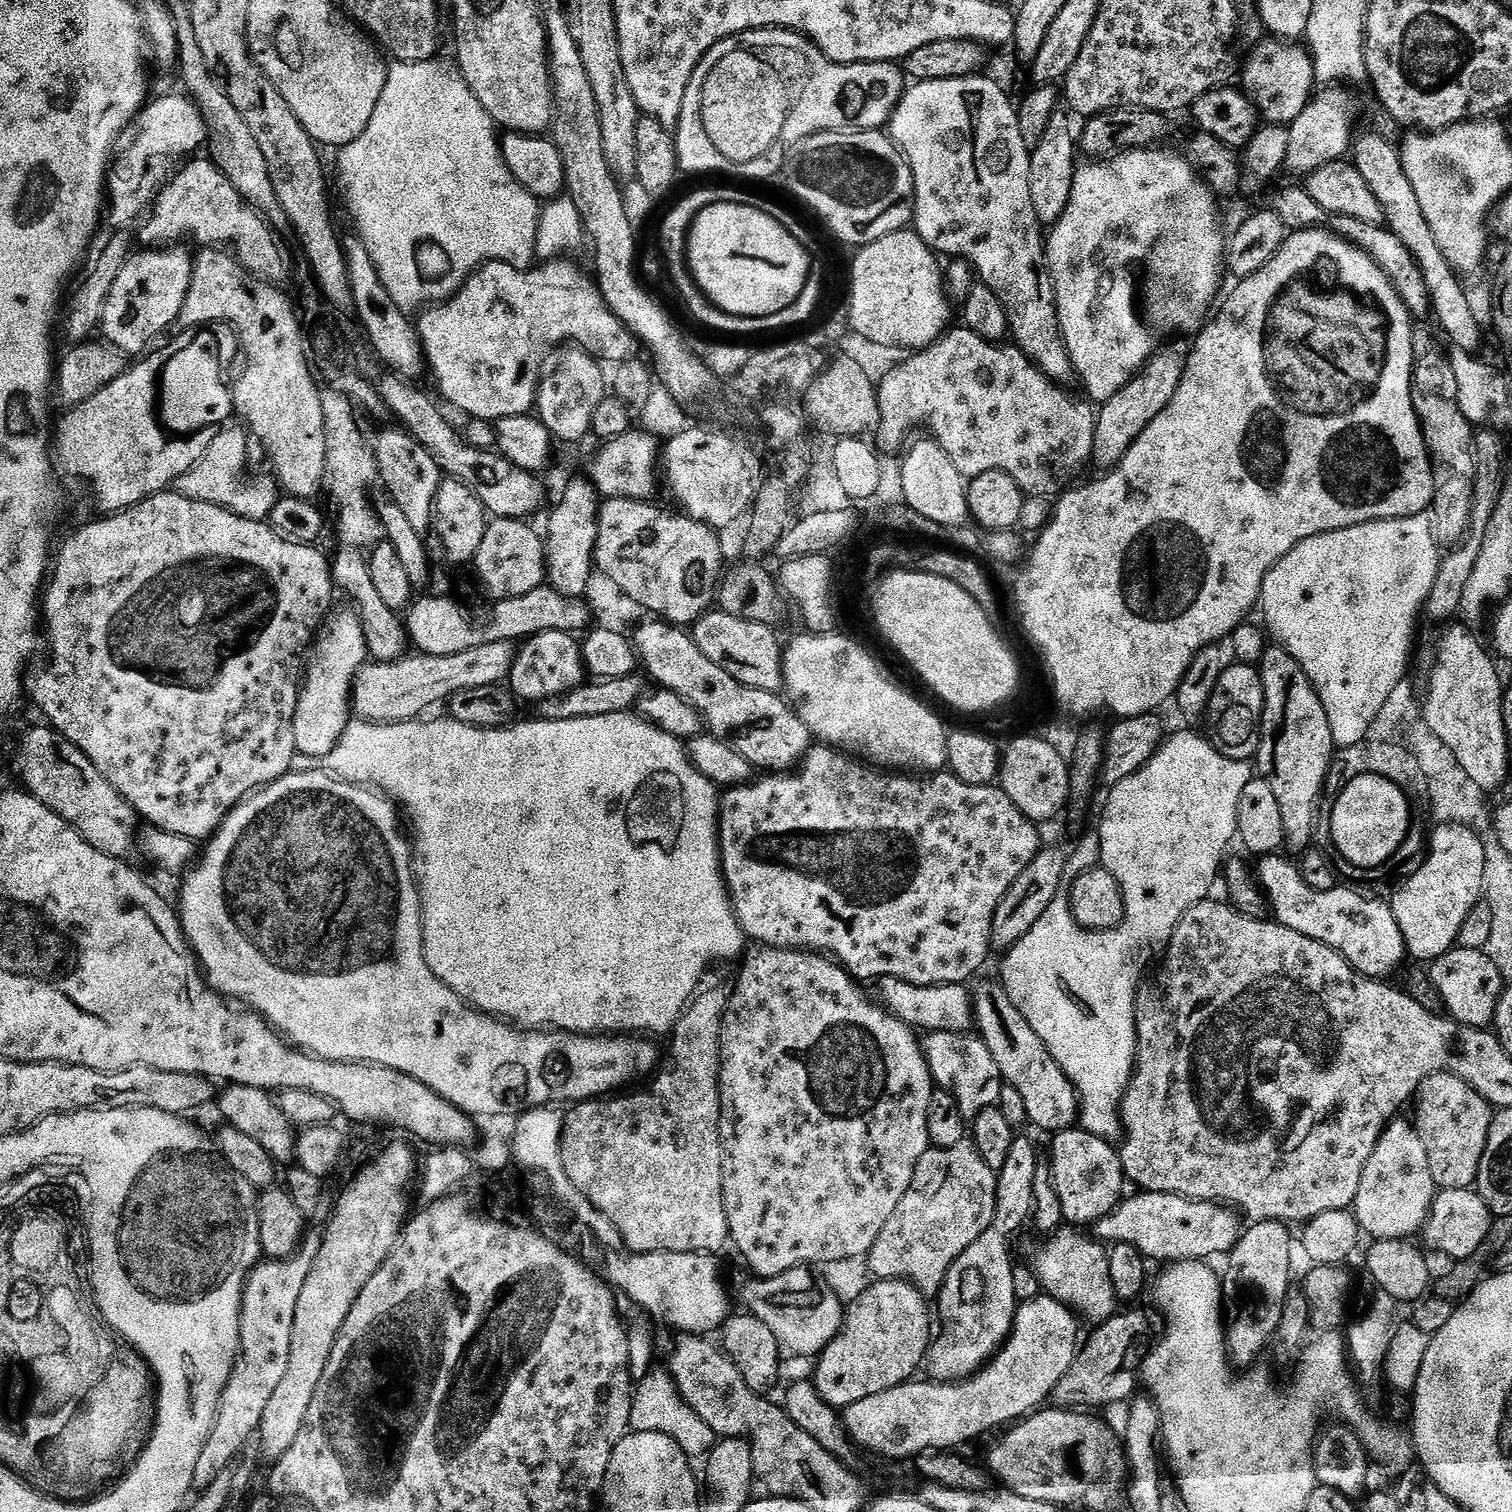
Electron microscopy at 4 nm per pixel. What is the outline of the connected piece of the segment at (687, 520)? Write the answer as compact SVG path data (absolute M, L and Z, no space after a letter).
M619 498L607 499L602 506L600 512L600 533L598 534L594 564L599 571L614 578L614 582L621 587L626 595L634 599L635 602L640 602L646 608L647 613L654 614L657 612L657 617L663 618L668 624L672 626L692 626L700 619L700 617L707 615L713 611L714 605L718 600L718 593L720 591L722 581L726 576L726 567L724 568L724 560L720 557L720 540L717 529L708 527L707 524L700 520L693 520L687 514L679 514L675 516L672 512L667 512L664 508L655 508L652 502L645 502L643 500L622 500Z

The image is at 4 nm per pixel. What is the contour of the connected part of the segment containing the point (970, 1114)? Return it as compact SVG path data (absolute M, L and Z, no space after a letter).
M961 1030L958 1032L933 1032L923 1041L923 1049L928 1057L928 1068L932 1071L933 1081L943 1091L951 1092L952 1097L958 1102L966 1118L974 1118L978 1114L982 1114L987 1108L999 1105L1000 1091L1006 1085L1003 1077L1000 1076L998 1063L994 1060L994 1055L990 1052L987 1046L979 1035L967 1036L967 1031Z

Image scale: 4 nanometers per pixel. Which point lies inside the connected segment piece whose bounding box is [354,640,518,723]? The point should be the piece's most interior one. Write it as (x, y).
(388, 693)

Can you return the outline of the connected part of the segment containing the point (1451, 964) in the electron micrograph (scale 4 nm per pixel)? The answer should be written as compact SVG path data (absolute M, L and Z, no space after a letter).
M1457 946L1445 956L1431 961L1430 968L1433 986L1438 990L1438 994L1442 994L1447 1011L1459 1024L1487 1029L1495 1021L1496 1009L1500 1005L1500 997L1504 995L1506 982L1500 973L1503 972L1501 965L1489 958L1487 951Z

